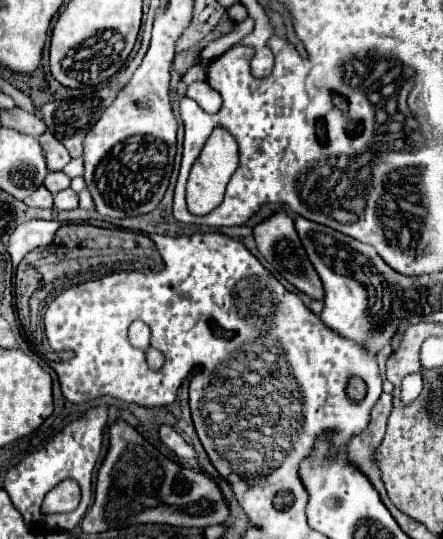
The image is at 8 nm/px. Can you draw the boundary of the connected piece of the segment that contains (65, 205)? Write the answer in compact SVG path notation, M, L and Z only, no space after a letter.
M71 188L55 194L55 208L57 210L75 210L77 202L79 202L79 196Z

